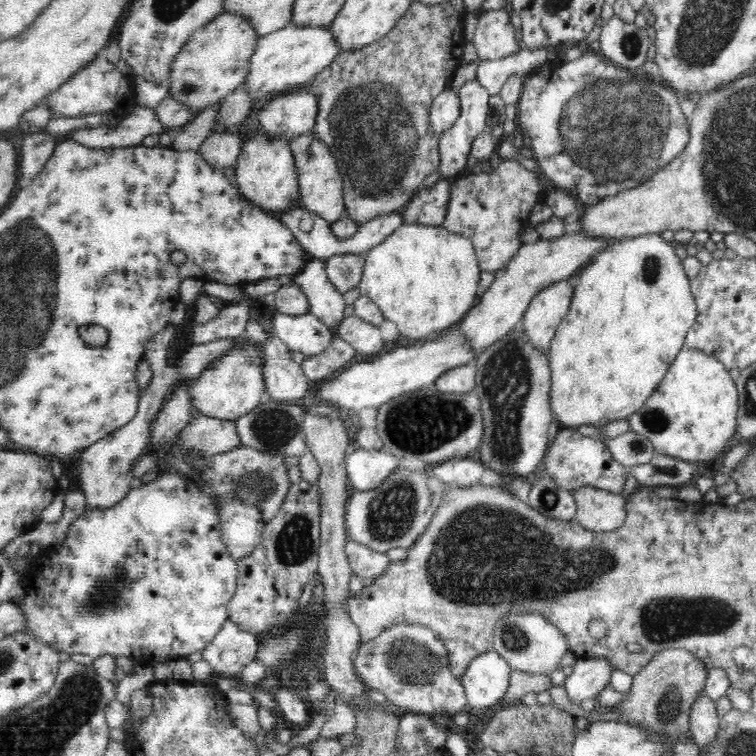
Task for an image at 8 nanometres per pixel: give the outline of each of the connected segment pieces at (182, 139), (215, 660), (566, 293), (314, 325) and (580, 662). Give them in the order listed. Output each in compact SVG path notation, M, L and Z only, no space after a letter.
M221 102L196 113L186 126L172 134L171 147L178 151L198 151L203 141L212 134Z
M226 620L201 654L216 676L239 678L243 668L256 658L258 646L256 636Z
M570 280L551 284L538 292L521 320L524 332L535 348L548 352L558 324L569 311L574 287Z
M273 312L271 319L276 336L284 345L291 352L302 352L306 357L322 354L336 335L334 329L310 312L300 316Z
M606 656L577 657L573 672L563 685L568 698L578 704L590 699L596 700L602 690L610 686L612 670L613 664Z

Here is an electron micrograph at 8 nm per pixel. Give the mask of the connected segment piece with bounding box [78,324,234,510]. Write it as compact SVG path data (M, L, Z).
M168 324L161 328L146 344L144 356L154 371L147 387L139 390L138 408L134 418L97 440L94 444L87 446L81 452L78 466L81 481L80 490L84 493L89 508L100 510L100 508L114 506L130 492L131 478L128 478L127 474L131 470L131 466L136 464L136 460L145 454L144 450L146 450L149 441L151 422L165 403L166 394L184 380L190 382L198 380L199 374L212 361L220 355L225 355L234 346L234 338L222 338L207 344L193 345L188 348L186 354L182 354L182 358L174 366L166 366L166 354L172 334L174 334L174 325Z

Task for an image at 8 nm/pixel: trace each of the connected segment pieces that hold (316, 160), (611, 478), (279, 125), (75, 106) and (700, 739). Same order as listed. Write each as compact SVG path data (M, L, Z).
M314 141L308 152L296 156L298 206L302 206L312 213L316 213L329 223L337 222L345 217L345 201L343 193L343 178L339 173L336 159L330 149L321 141Z
M572 428L561 429L558 432L553 442L547 446L547 451L541 461L544 472L549 478L553 479L559 488L572 494L583 487L593 487L621 495L630 472L630 467L619 463L604 442L584 436Z
M313 92L284 93L271 98L259 112L260 131L291 141L316 125L318 98Z
M101 53L90 65L83 67L71 80L48 95L44 102L54 115L82 118L90 114L114 111L119 104L133 97L133 88L128 80L120 74L116 64L111 64L104 53Z
M702 691L695 698L689 714L689 732L692 733L694 743L709 748L717 737L719 729L719 714L716 701L710 699L706 692Z

